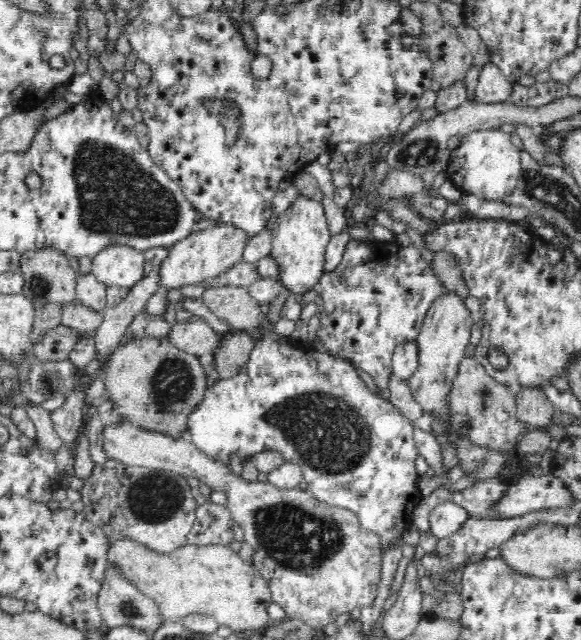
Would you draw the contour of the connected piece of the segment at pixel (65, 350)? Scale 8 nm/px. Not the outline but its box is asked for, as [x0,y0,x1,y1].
[34,325,80,361]

